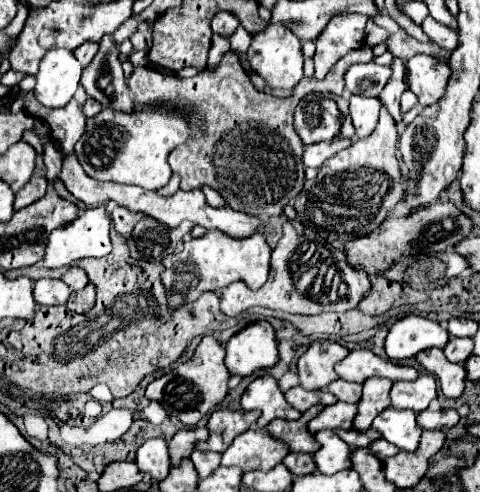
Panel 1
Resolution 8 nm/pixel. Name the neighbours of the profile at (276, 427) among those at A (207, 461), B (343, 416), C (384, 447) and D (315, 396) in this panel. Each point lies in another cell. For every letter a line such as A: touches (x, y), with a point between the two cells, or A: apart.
A: apart
B: touches (311, 419)
C: apart
D: touches (314, 405)

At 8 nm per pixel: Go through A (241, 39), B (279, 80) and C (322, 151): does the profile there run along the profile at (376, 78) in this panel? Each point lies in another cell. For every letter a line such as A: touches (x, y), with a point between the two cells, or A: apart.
A: apart
B: apart
C: apart

